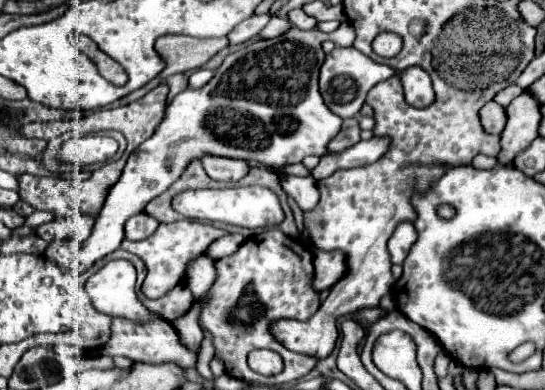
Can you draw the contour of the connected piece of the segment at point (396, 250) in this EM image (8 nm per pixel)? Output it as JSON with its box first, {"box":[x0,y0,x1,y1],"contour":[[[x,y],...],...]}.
{"box":[388,222,416,264],"contour":[[[410,222],[398,224],[392,238],[388,240],[388,250],[390,250],[390,256],[392,256],[392,264],[402,264],[404,258],[408,256],[408,250],[414,246],[414,242],[416,242],[414,224],[410,224]]]}

